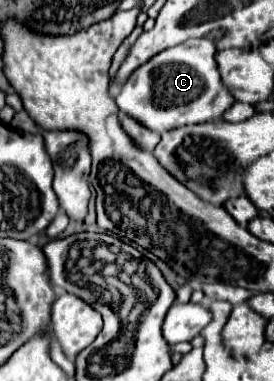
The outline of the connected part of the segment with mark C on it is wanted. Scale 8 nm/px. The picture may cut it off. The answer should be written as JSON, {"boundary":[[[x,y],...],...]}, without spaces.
{"boundary":[[[217,29],[201,39],[191,39],[189,43],[157,53],[149,63],[133,71],[121,87],[121,93],[115,99],[119,111],[159,135],[177,127],[223,119],[225,111],[235,103],[215,61],[215,41],[223,35],[225,31]]]}

